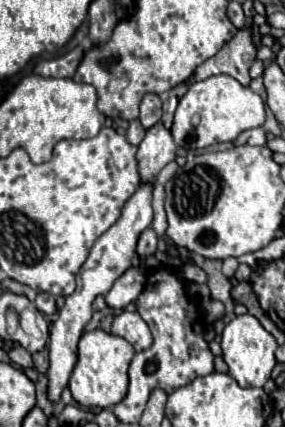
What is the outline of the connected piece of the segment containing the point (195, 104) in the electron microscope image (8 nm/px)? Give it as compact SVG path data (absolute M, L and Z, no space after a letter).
M216 75L192 83L186 95L180 99L174 115L172 137L182 149L206 149L216 143L234 141L246 129L262 127L264 119L266 105L260 95L252 93L248 87L242 87L230 75Z

